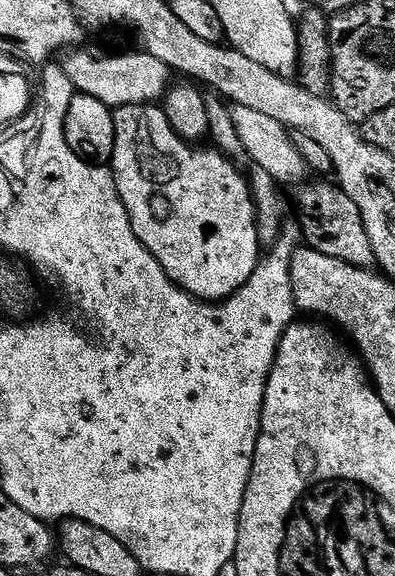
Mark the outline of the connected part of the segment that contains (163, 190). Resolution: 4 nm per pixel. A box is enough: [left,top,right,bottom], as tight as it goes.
[111,104,263,302]

